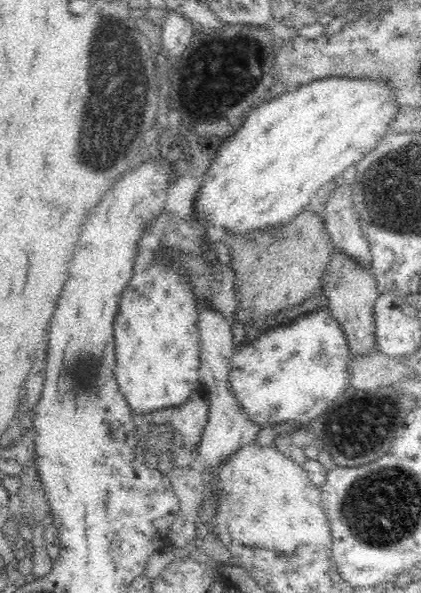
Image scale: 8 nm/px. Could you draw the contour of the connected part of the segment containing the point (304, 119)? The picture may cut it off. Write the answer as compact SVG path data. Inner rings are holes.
M327 77L301 85L293 93L285 93L284 89L281 93L251 110L239 131L219 147L211 167L202 173L203 185L194 195L192 213L188 218L195 225L245 235L289 223L304 211L321 185L341 175L369 153L387 133L389 121L395 119L395 111L401 111L393 101L391 89L385 83L375 81Z

